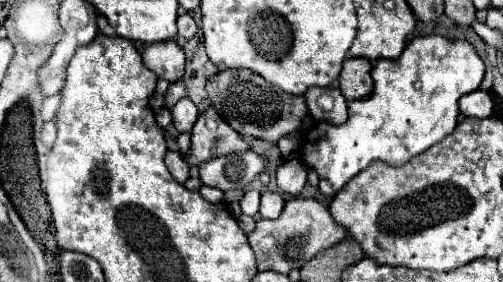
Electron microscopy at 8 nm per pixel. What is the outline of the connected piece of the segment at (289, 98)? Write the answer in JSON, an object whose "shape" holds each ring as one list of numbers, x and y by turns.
{"shape":[[248,69,218,71,206,83,206,91,218,115,222,115,222,119,226,119,226,123,242,137,254,137,268,143,276,143,278,139,298,131,302,127,302,119,308,115,308,107,302,95,286,93]]}

